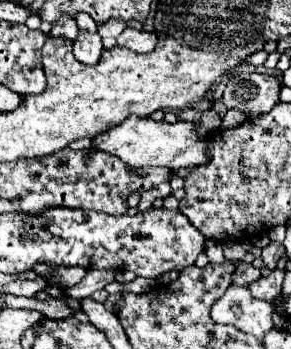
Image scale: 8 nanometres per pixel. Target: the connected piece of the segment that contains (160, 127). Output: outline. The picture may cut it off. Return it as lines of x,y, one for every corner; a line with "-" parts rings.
130,115
118,127
110,127
110,131
104,131
102,135
96,135
92,139
92,147
106,151
110,155
116,155
130,167
168,167
172,171
178,171
182,167
194,167
206,163
208,157
208,143
206,137
196,135
194,125
186,121
166,123
166,121
154,121
150,117
136,117

